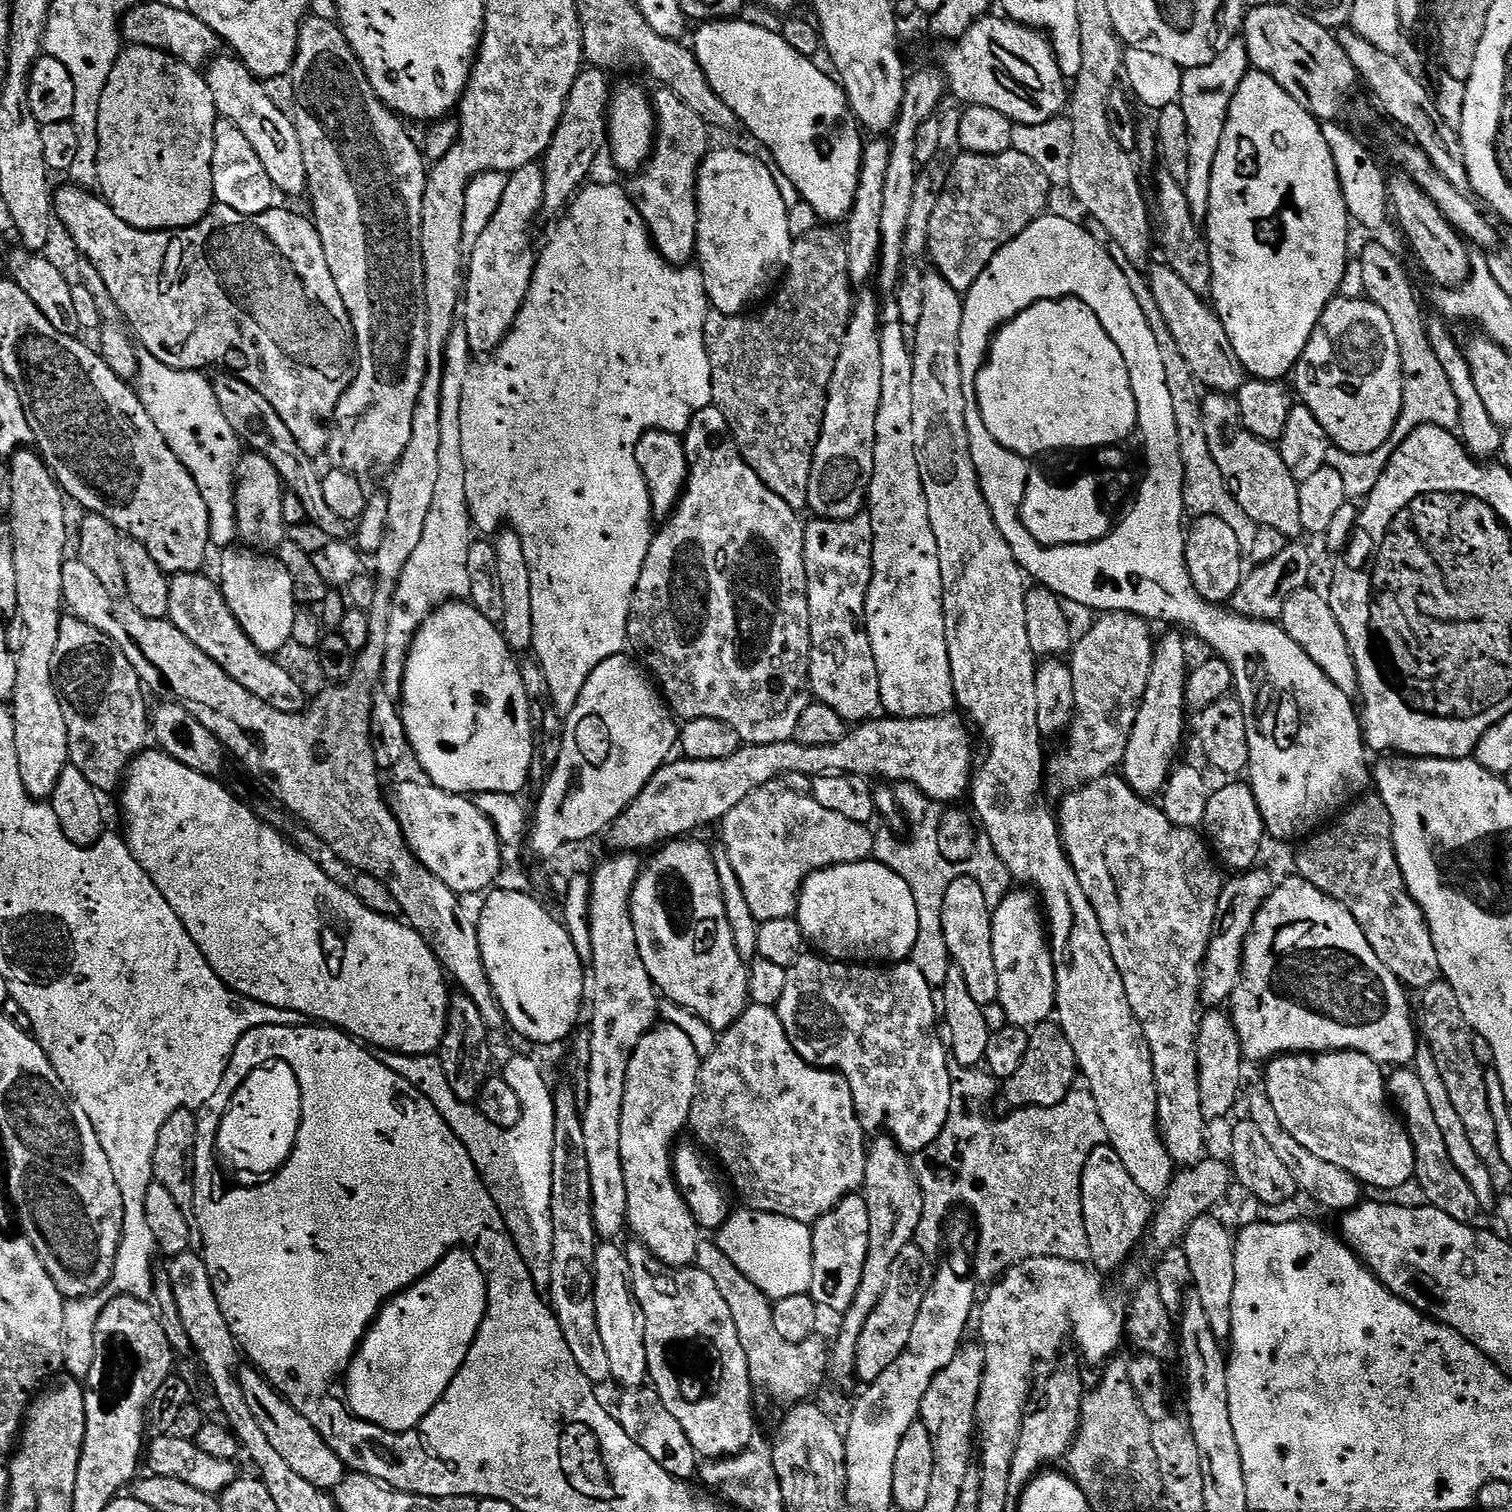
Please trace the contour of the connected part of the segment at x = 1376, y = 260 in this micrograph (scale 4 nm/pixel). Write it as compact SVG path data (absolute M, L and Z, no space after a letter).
M1370 240L1360 261L1362 264L1362 288L1366 290L1367 299L1375 302L1380 309L1386 311L1387 316L1395 323L1395 337L1398 341L1398 350L1404 376L1403 382L1403 408L1400 411L1395 430L1388 442L1380 447L1381 452L1392 456L1396 448L1418 426L1432 424L1448 428L1448 409L1450 412L1457 409L1456 401L1450 380L1440 365L1440 361L1433 350L1428 338L1430 329L1426 324L1424 310L1418 300L1416 290L1408 276L1403 264L1383 241Z

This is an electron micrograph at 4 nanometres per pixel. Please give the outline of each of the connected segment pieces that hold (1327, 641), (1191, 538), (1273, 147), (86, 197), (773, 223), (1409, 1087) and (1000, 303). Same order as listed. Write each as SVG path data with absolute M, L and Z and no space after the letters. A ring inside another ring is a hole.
M1300 588L1297 592L1292 592L1283 597L1282 613L1279 617L1286 634L1302 646L1302 650L1307 654L1319 668L1327 674L1331 680L1337 682L1349 682L1356 679L1356 666L1352 657L1352 650L1348 645L1346 634L1343 633L1342 626L1338 624L1334 612L1329 604L1327 595L1319 596L1312 588Z
M1205 514L1196 521L1191 521L1184 541L1184 557L1190 578L1204 600L1228 602L1239 590L1242 577L1245 575L1244 564L1240 561L1242 541L1234 534L1234 530L1217 514Z
M1259 70L1249 71L1237 90L1232 107L1228 112L1228 121L1213 163L1212 185L1209 190L1209 212L1206 221L1206 255L1212 269L1210 304L1222 322L1226 334L1230 338L1230 346L1234 346L1234 354L1242 362L1245 373L1249 377L1260 380L1280 380L1300 360L1300 355L1308 348L1312 335L1318 332L1326 306L1337 299L1340 283L1349 275L1350 262L1344 258L1344 232L1350 228L1350 217L1344 201L1343 190L1336 168L1336 152L1328 145L1324 137L1321 121L1317 120L1305 105L1295 100L1283 86L1272 76Z
M84 186L71 187L55 193L55 215L84 251L83 259L93 264L106 282L117 311L126 314L139 332L143 351L176 369L204 370L207 364L220 364L216 366L223 366L274 406L290 434L296 435L295 441L304 444L302 450L308 448L316 458L323 457L330 440L324 423L333 419L346 386L359 373L362 350L370 348L362 319L352 315L340 297L315 227L304 220L298 221L296 228L276 225L272 216L257 218L228 206L217 220L209 214L199 224L173 232L145 230L127 224L103 195Z
M720 148L712 153L709 151L698 164L695 255L698 257L699 269L704 273L704 288L708 291L711 307L727 316L743 313L747 309L744 307L753 303L755 285L760 284L759 278L764 276L764 270L794 239L792 224L788 221L788 204L772 177L773 169L769 168L758 157L748 152L739 152L736 148Z
M1400 1066L1397 1072L1388 1072L1386 1076L1386 1092L1394 1101L1402 1123L1408 1129L1408 1136L1412 1139L1412 1149L1416 1159L1415 1179L1420 1180L1424 1192L1429 1196L1431 1203L1437 1208L1450 1214L1455 1220L1465 1222L1475 1221L1475 1216L1482 1212L1474 1190L1470 1190L1470 1182L1462 1178L1454 1162L1450 1160L1450 1150L1446 1150L1446 1142L1437 1125L1426 1089L1422 1086L1422 1078L1418 1078L1415 1067ZM1396 1099L1396 1100L1395 1100ZM1397 1104L1397 1105L1396 1105ZM1400 1107L1400 1108L1399 1108Z
M1051 214L1039 216L1021 236L1017 236L1015 240L1009 240L997 252L991 264L972 281L967 289L968 296L966 292L963 297L964 314L960 326L958 358L965 393L970 394L974 384L977 383L979 366L983 363L986 352L986 341L999 325L1011 320L1016 313L1028 308L1031 304L1063 298L1074 298L1083 304L1092 305L1098 312L1098 322L1102 322L1102 328L1114 338L1116 344L1127 355L1129 365L1136 367L1137 364L1142 369L1146 383L1152 384L1155 380L1157 383L1157 374L1162 373L1162 354L1159 353L1158 342L1155 341L1155 335L1147 323L1146 314L1138 303L1138 290L1135 287L1132 288L1127 274L1120 269L1121 261L1115 255L1113 256L1082 225L1075 224L1064 216L1051 216Z

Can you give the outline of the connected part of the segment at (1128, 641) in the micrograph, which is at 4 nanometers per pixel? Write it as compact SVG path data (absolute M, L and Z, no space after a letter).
M1110 612L1099 619L1072 652L1074 698L1070 702L1068 742L1046 762L1047 775L1062 782L1077 783L1107 773L1106 762L1101 757L1108 746L1121 741L1124 728L1119 720L1124 716L1124 707L1131 709L1132 696L1136 698L1143 693L1154 663L1156 642L1154 636L1152 640L1151 625L1143 616Z

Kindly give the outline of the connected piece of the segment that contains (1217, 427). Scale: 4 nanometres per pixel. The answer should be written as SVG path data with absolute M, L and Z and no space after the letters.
M1209 391L1200 406L1202 426L1211 441L1212 453L1222 467L1228 491L1246 515L1267 529L1281 532L1287 538L1299 537L1300 525L1300 485L1293 476L1290 464L1283 460L1275 443L1255 436L1244 427L1240 408L1227 392Z

